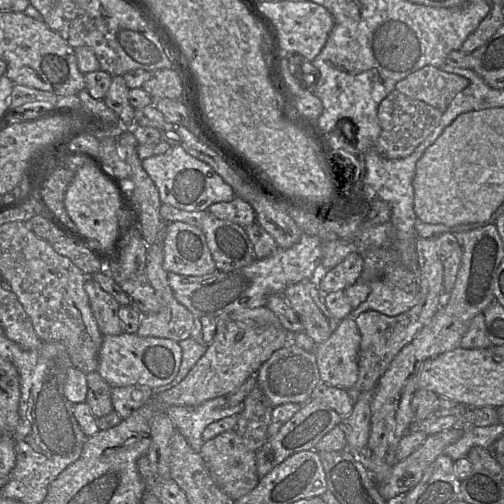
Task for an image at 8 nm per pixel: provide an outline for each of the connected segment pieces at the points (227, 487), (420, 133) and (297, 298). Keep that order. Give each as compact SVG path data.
M235 430L223 432L205 441L199 451L207 468L219 488L230 501L239 499L249 493L258 483L255 451L250 450Z
M393 90L378 106L377 117L381 133L376 141L377 152L389 160L408 157L438 126L441 116L442 111L439 109Z
M301 281L288 286L283 298L296 312L304 326L304 332L315 344L324 342L334 329L334 321L318 305L316 281Z

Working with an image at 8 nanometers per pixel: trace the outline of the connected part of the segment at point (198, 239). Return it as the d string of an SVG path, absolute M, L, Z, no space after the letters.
M165 222L163 267L167 272L185 276L204 276L216 271L216 266L201 229L184 222Z

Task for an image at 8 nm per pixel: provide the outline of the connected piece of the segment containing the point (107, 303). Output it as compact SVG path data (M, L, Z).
M90 277L85 280L84 290L88 296L93 317L101 334L108 336L124 332L121 321L118 318L120 304Z

